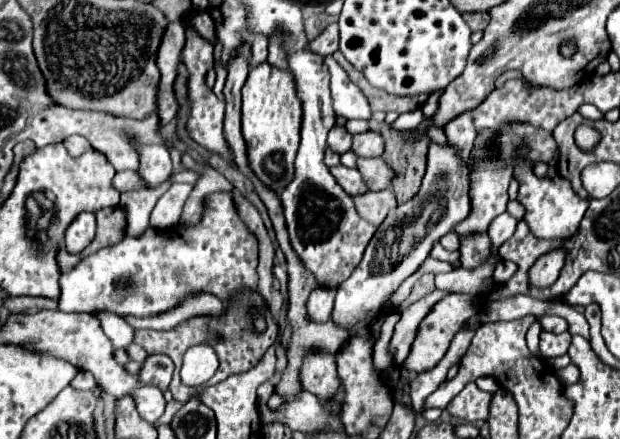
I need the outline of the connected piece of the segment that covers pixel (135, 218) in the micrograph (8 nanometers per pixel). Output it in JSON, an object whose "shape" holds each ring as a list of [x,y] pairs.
{"shape":[[[167,180],[158,188],[144,188],[122,194],[120,206],[124,206],[124,210],[128,212],[128,228],[126,228],[128,236],[138,236],[148,228],[148,220],[154,204],[171,185],[172,183]]]}

